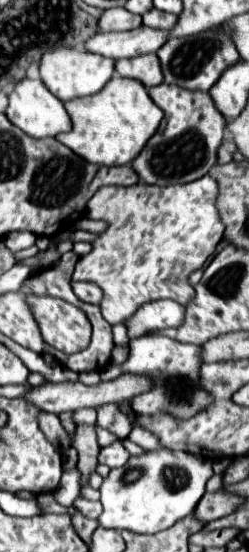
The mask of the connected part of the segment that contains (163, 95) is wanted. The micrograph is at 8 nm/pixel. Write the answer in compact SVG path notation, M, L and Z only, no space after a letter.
M158 85L150 91L152 101L164 111L158 131L148 139L142 153L134 157L132 169L138 173L142 183L148 185L174 185L190 183L204 177L216 163L216 151L224 139L226 121L216 111L208 93L186 91L178 85Z

